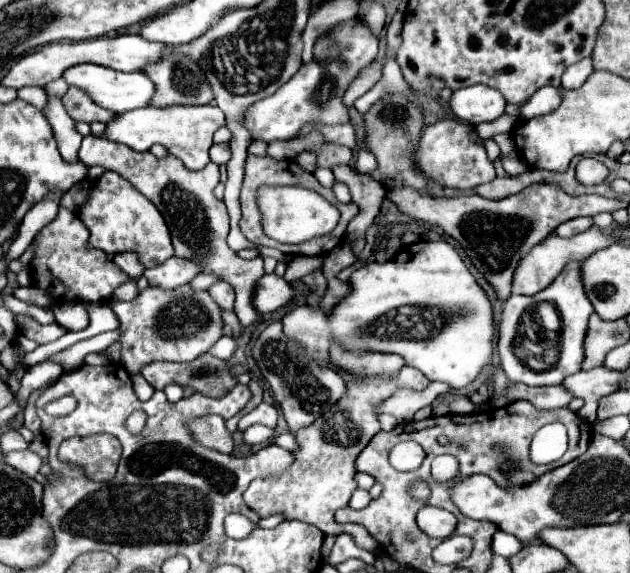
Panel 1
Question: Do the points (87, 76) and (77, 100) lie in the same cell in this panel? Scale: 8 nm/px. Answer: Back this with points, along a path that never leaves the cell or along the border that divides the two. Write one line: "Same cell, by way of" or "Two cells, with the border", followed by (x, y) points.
Two cells, with the border (69, 86), (77, 86), (77, 89), (83, 90), (97, 105), (111, 110), (117, 115)

